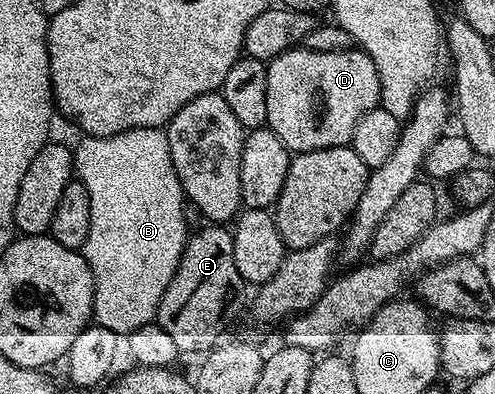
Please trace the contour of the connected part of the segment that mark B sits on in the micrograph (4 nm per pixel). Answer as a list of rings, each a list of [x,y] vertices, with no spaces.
[[[133,128],[127,132],[112,134],[111,136],[86,136],[79,142],[78,148],[75,147],[73,149],[73,154],[74,171],[77,179],[81,180],[84,190],[88,190],[88,202],[92,210],[92,218],[88,226],[88,238],[84,249],[86,261],[94,275],[94,310],[92,316],[96,321],[97,327],[125,334],[151,323],[158,315],[160,298],[164,294],[164,290],[168,290],[168,282],[172,282],[172,278],[178,269],[182,252],[186,249],[186,241],[188,239],[186,208],[188,212],[188,201],[182,195],[180,178],[172,166],[172,154],[168,150],[168,138],[162,128]]]

